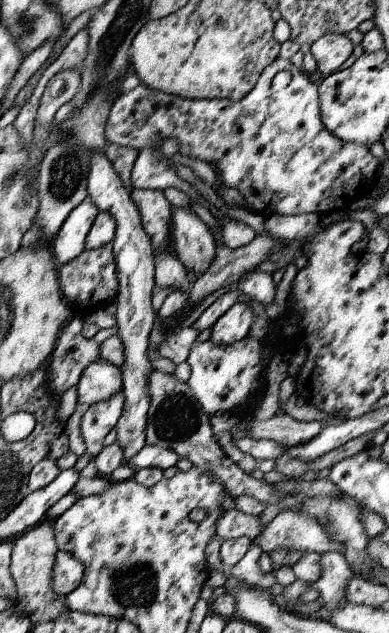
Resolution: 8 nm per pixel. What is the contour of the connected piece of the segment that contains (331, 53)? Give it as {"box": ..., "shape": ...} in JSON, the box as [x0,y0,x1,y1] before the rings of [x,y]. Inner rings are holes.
{"box":[309,33,354,77],"shape":[[[328,33],[309,47],[316,60],[317,70],[327,77],[340,70],[340,66],[352,56],[354,44],[346,34]]]}

